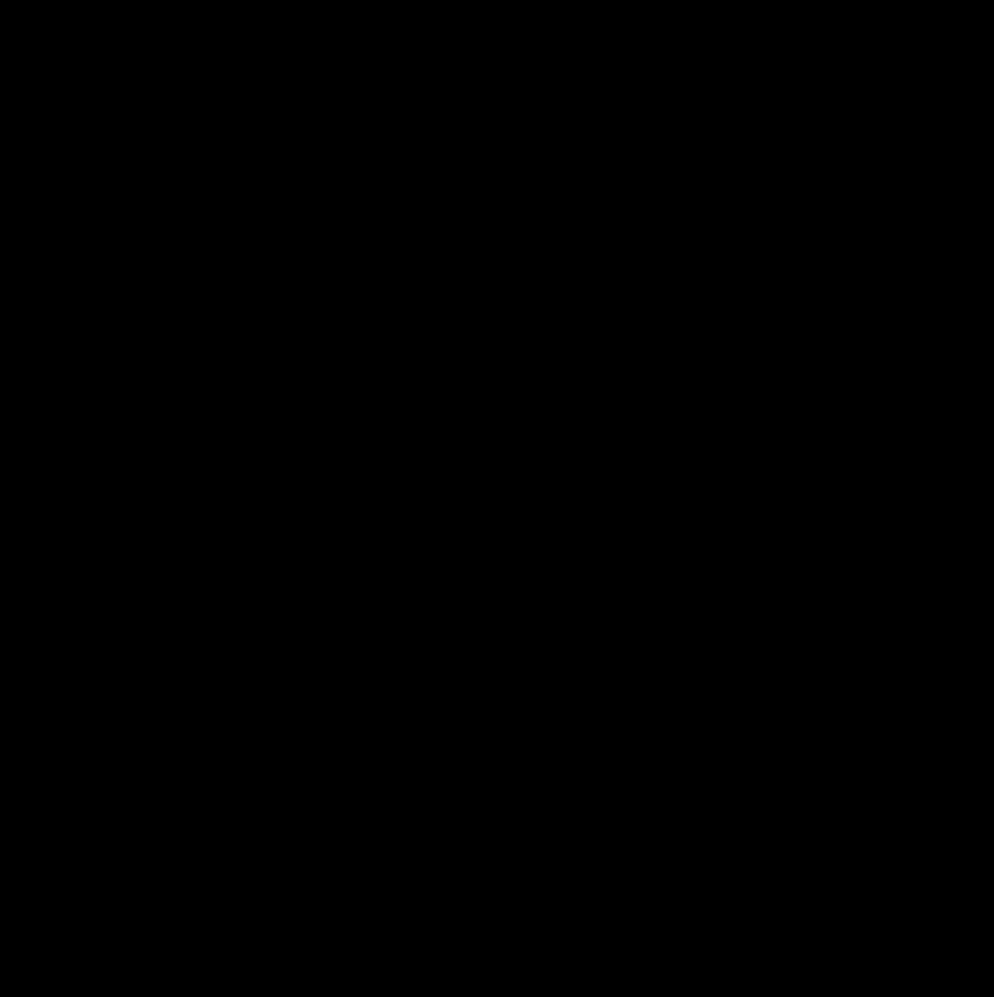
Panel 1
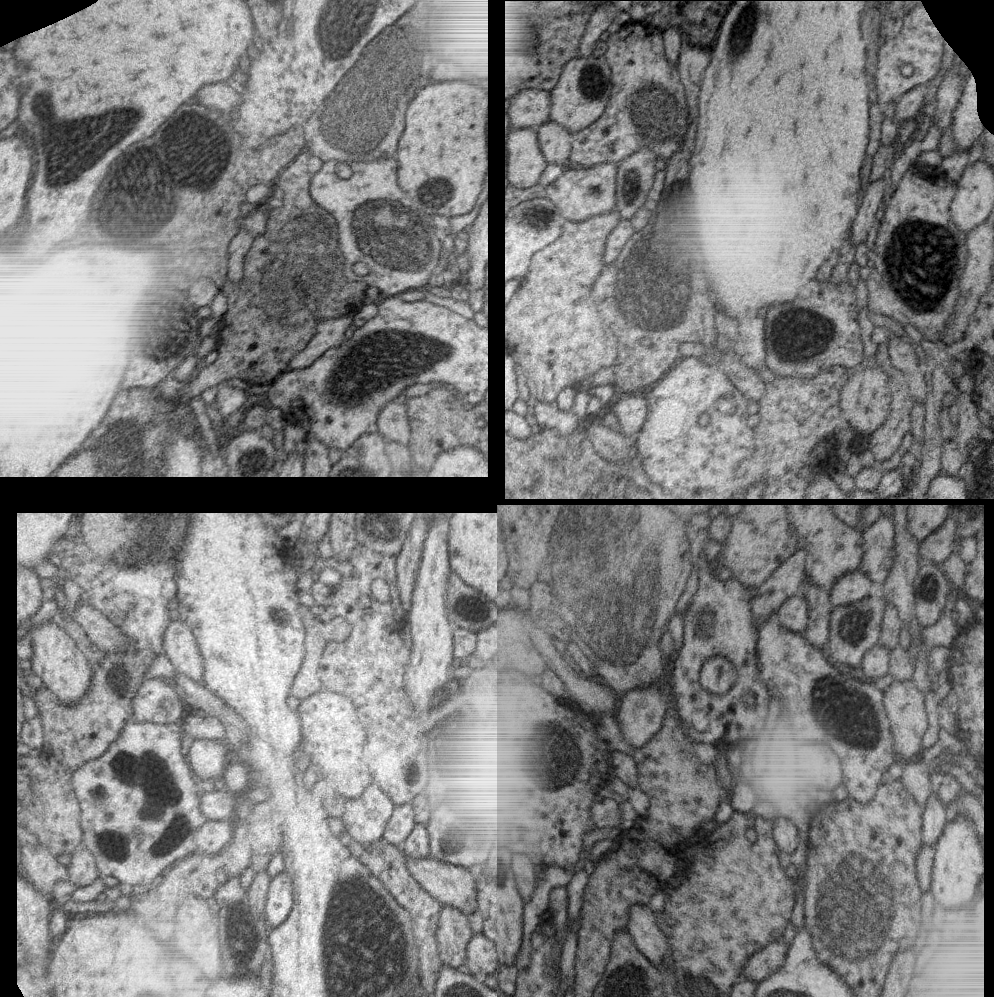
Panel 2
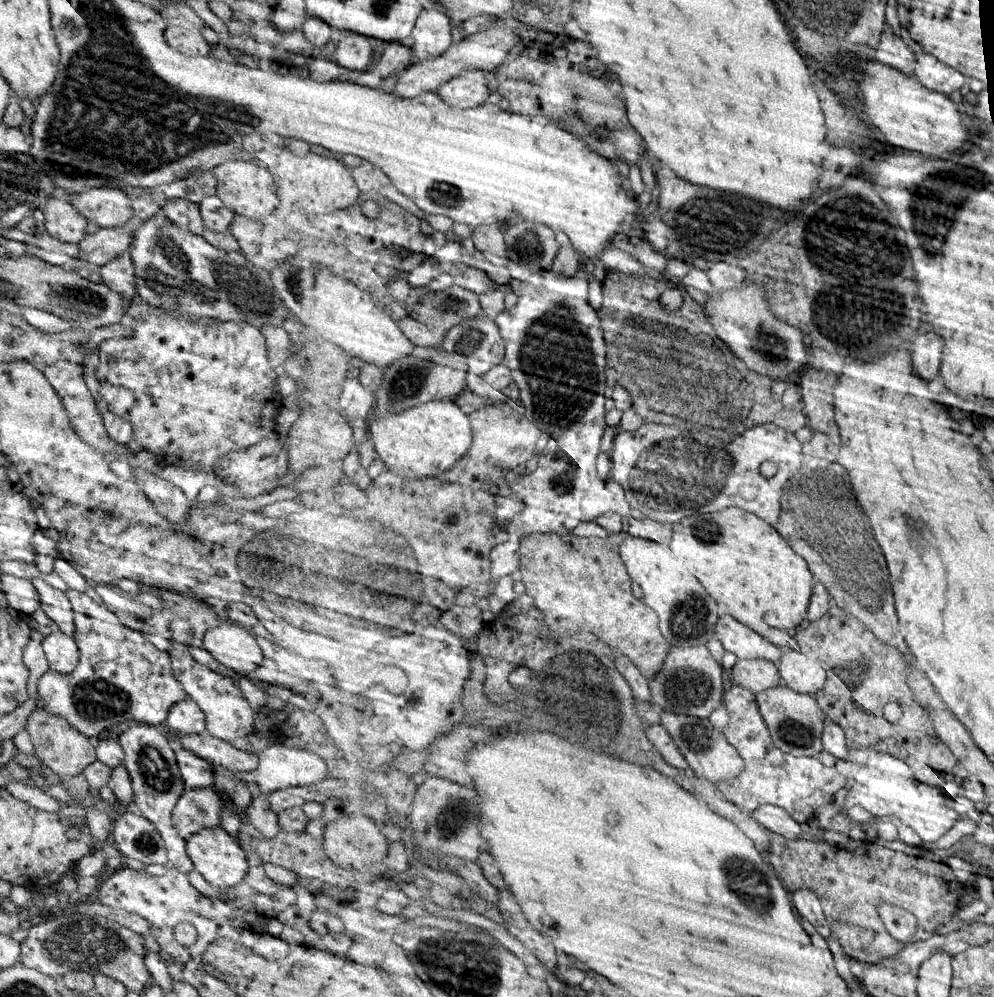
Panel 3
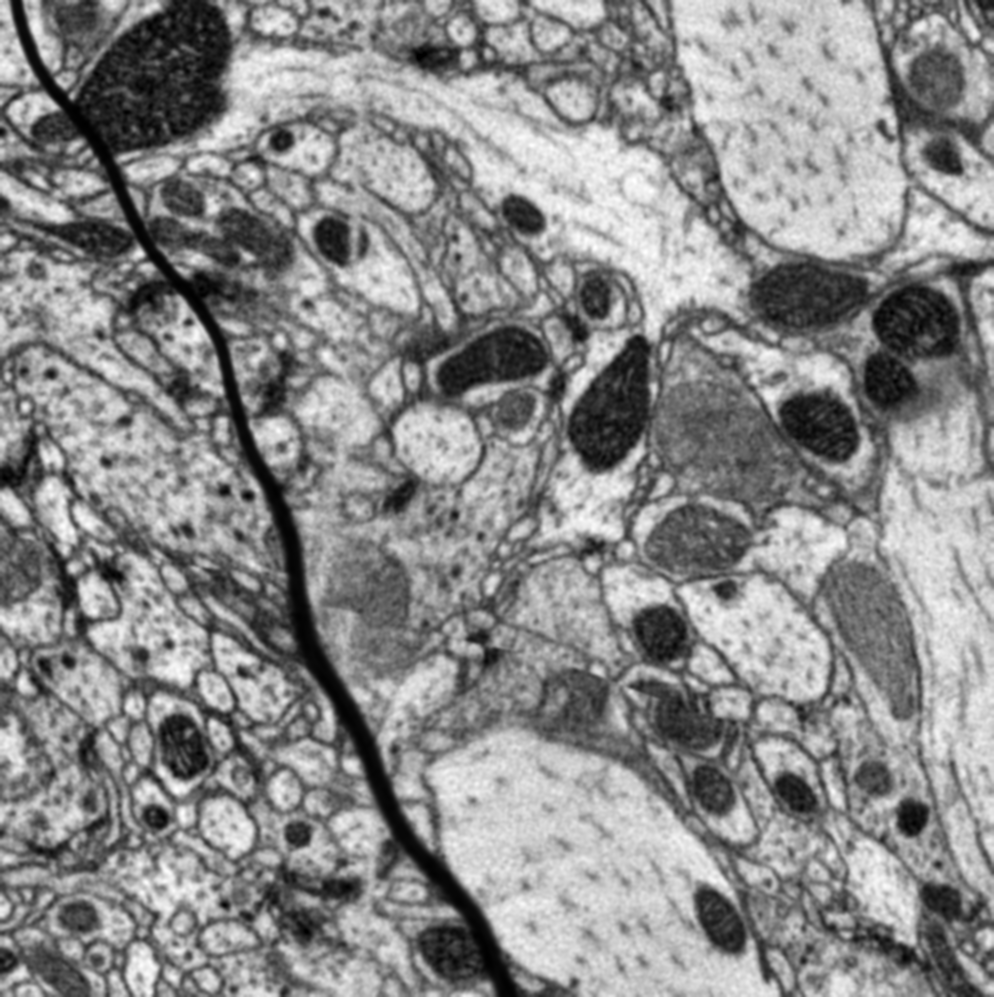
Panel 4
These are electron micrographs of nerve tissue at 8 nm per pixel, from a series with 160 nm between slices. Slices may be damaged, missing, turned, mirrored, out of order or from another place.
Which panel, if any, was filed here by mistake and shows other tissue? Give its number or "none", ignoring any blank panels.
none

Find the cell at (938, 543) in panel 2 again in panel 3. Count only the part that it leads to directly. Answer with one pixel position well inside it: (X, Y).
(149, 758)

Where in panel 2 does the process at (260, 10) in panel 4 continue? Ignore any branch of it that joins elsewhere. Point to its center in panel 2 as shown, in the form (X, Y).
(281, 899)

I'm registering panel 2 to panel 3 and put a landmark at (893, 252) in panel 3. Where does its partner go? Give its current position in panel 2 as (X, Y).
(127, 163)

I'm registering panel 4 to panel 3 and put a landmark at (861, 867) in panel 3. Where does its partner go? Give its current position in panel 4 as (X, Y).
(841, 958)

